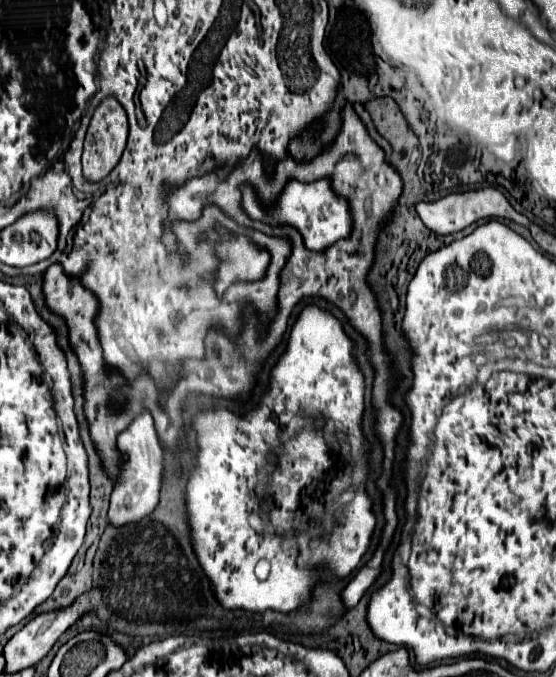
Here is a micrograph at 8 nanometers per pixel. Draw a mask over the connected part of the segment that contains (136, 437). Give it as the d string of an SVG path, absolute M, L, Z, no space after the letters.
M149 412L139 414L131 422L131 426L119 434L117 446L125 456L125 464L123 464L123 478L119 478L119 486L113 488L113 494L111 494L109 524L115 528L123 528L131 522L139 522L141 518L149 516L159 504L161 474L163 474L163 450L157 442L151 414Z

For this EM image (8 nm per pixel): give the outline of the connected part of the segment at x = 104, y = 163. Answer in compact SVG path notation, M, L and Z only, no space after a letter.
M105 98L99 108L95 110L87 136L85 136L85 148L83 148L83 174L87 180L99 182L103 180L119 162L121 154L123 154L123 146L127 142L127 114L121 108L121 104L115 98Z

